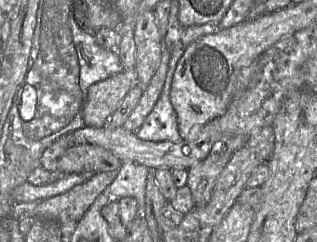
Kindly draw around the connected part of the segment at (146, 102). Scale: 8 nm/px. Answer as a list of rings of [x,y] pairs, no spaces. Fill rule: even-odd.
[[[164,49],[161,57],[161,63],[150,83],[144,89],[142,97],[139,100],[137,106],[134,108],[124,123],[124,129],[131,132],[137,131],[153,110],[165,83],[167,71],[169,68],[169,60],[170,54]]]

